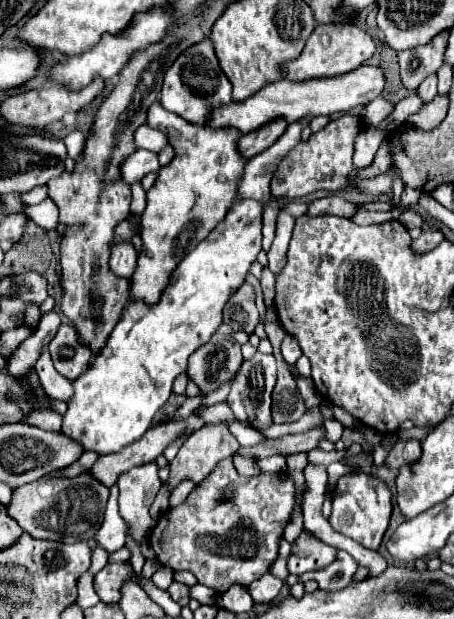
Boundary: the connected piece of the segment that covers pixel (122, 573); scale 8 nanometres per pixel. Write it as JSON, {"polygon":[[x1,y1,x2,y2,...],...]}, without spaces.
{"polygon":[[119,561,119,563,107,563,93,579,95,591,101,599,101,603,119,603,121,589,125,583,133,581,129,573,129,561]]}

